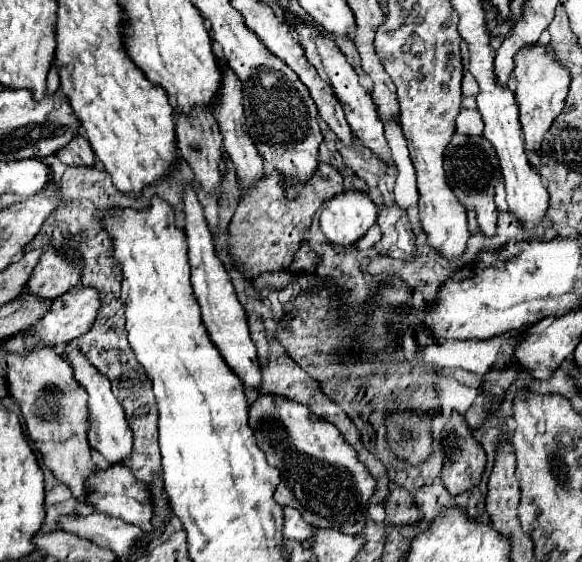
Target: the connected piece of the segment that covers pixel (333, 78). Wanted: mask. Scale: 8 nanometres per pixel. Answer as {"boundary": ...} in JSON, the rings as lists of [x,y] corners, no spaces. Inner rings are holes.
{"boundary":[[[290,21],[290,23],[296,27],[296,31],[300,35],[300,45],[302,45],[308,61],[316,67],[318,75],[334,89],[338,101],[342,103],[342,109],[344,109],[348,125],[352,127],[352,133],[358,137],[358,141],[364,147],[368,147],[370,151],[374,151],[374,155],[378,155],[384,163],[388,163],[392,167],[394,161],[392,161],[392,153],[390,153],[390,147],[388,147],[388,141],[386,141],[386,135],[384,135],[384,125],[378,119],[378,111],[374,107],[374,101],[372,101],[370,93],[358,83],[358,75],[354,73],[352,65],[340,53],[340,49],[336,47],[336,43],[332,39],[320,35],[312,25],[298,23],[298,21]]]}

